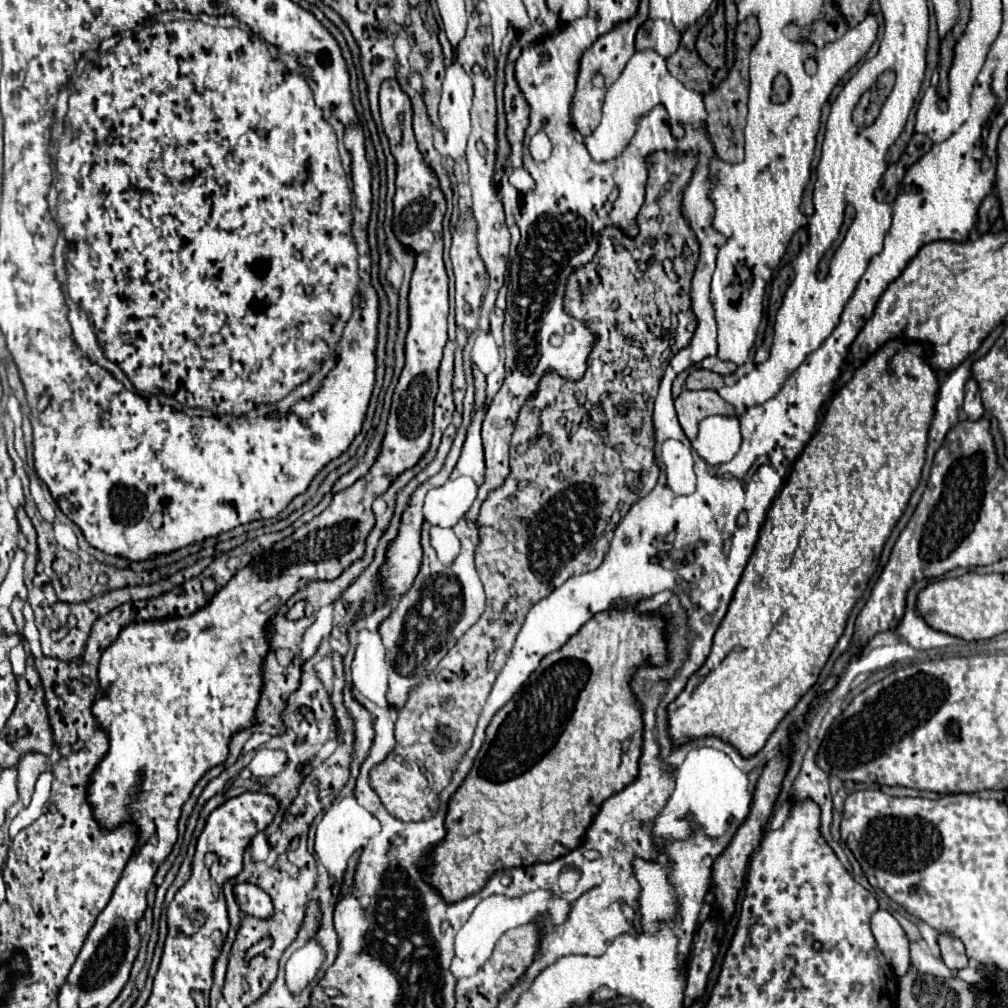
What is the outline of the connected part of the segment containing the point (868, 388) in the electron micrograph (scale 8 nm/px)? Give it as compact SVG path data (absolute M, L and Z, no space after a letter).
M894 339L894 341L888 341L878 353L868 357L854 371L852 379L832 399L822 425L818 427L814 437L806 443L802 455L794 461L792 471L790 471L790 475L786 479L786 485L782 487L782 491L776 495L772 507L768 509L768 515L766 515L766 521L764 521L764 525L760 529L754 553L748 559L746 569L742 573L742 579L740 579L740 583L738 583L738 587L734 591L734 597L732 597L730 605L728 605L728 611L726 611L722 623L716 629L708 659L686 681L686 687L682 689L682 693L666 709L668 735L670 735L672 745L678 747L678 745L684 745L684 743L688 743L692 739L714 735L714 737L720 737L722 741L730 743L732 747L736 747L742 757L752 757L766 745L766 741L770 739L770 735L774 733L778 723L794 709L794 705L800 701L800 697L818 681L818 675L820 675L822 667L826 665L832 649L836 647L840 635L844 633L844 627L846 627L846 621L848 621L848 615L850 615L852 607L862 597L862 593L868 587L868 581L870 581L874 569L878 567L880 551L882 551L892 527L896 525L896 521L904 513L906 503L910 499L910 493L918 485L920 471L922 471L922 465L924 465L926 435L928 435L928 427L930 427L930 421L932 421L932 415L934 415L936 391L938 391L938 377L936 377L936 373L930 369L930 365L924 359L924 347L920 343L906 343L902 339Z

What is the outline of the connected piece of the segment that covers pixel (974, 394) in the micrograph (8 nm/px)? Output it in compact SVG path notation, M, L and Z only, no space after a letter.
M972 377L966 381L966 395L964 395L964 405L962 407L968 415L968 419L980 419L984 415L982 393L980 393L980 387L976 385L976 381Z

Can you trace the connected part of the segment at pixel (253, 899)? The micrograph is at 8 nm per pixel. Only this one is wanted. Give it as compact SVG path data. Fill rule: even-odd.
M236 883L234 895L236 895L236 903L246 915L262 917L262 919L272 915L272 899L258 885Z

